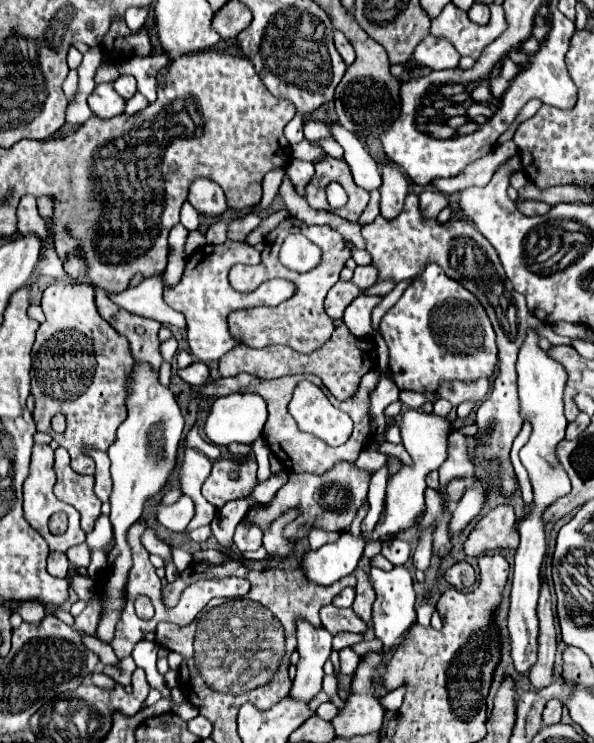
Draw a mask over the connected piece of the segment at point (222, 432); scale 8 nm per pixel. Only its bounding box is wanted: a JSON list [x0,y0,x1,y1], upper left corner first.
[204,392,266,446]

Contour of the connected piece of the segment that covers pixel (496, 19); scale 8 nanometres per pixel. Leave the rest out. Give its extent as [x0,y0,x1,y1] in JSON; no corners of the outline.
[430,2,508,60]

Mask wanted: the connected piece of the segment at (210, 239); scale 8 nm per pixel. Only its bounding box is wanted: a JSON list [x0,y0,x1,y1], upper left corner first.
[205,220,229,244]

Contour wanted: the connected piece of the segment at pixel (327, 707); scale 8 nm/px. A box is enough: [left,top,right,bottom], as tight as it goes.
[316,702,338,722]

